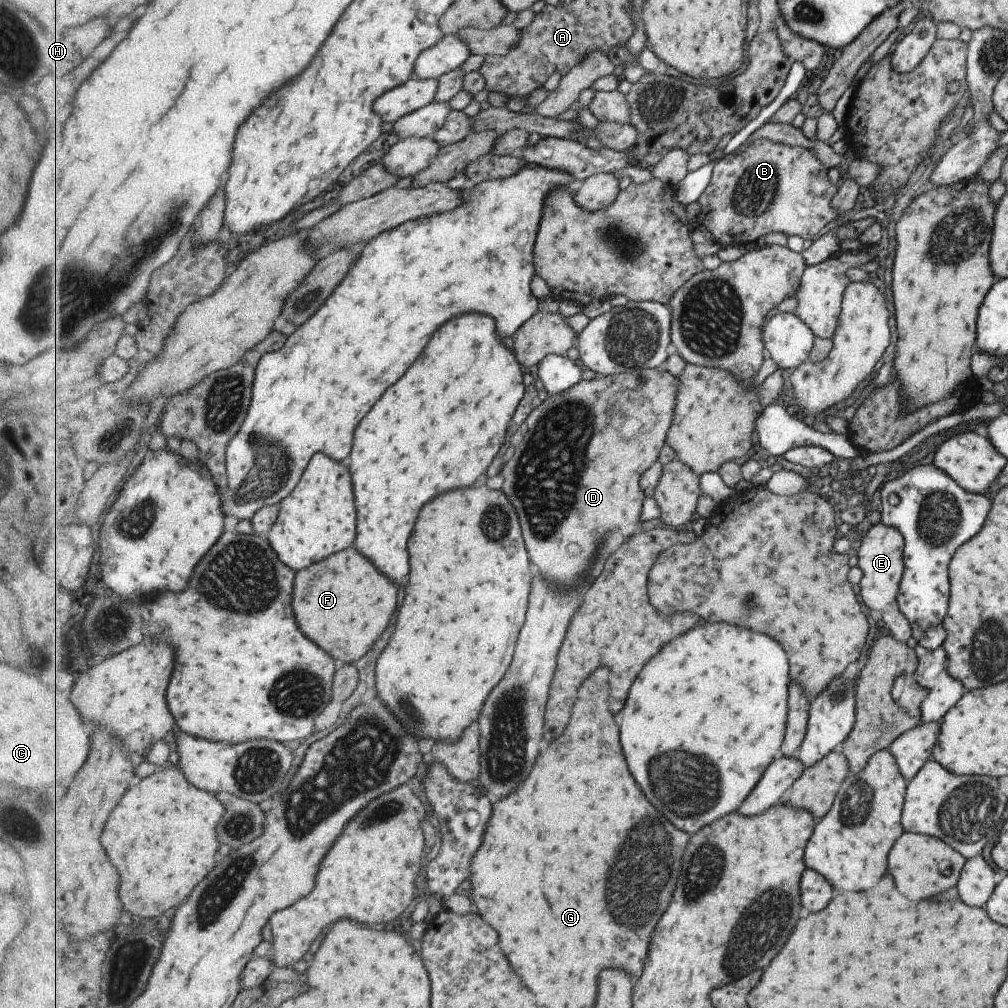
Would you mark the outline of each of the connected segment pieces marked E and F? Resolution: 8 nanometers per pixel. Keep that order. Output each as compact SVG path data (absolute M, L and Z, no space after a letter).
M878 522L871 526L860 541L859 550L857 550L857 567L861 570L861 580L859 580L859 590L861 590L861 602L869 610L879 612L878 618L885 624L885 630L889 636L893 636L899 642L905 642L910 637L909 623L897 606L897 590L899 590L899 581L903 574L903 536L899 530L893 526L885 526Z
M349 548L297 574L293 608L305 634L309 634L321 648L329 650L341 664L349 664L363 658L373 642L385 632L399 606L397 598L399 592L395 582L381 574L357 548Z

